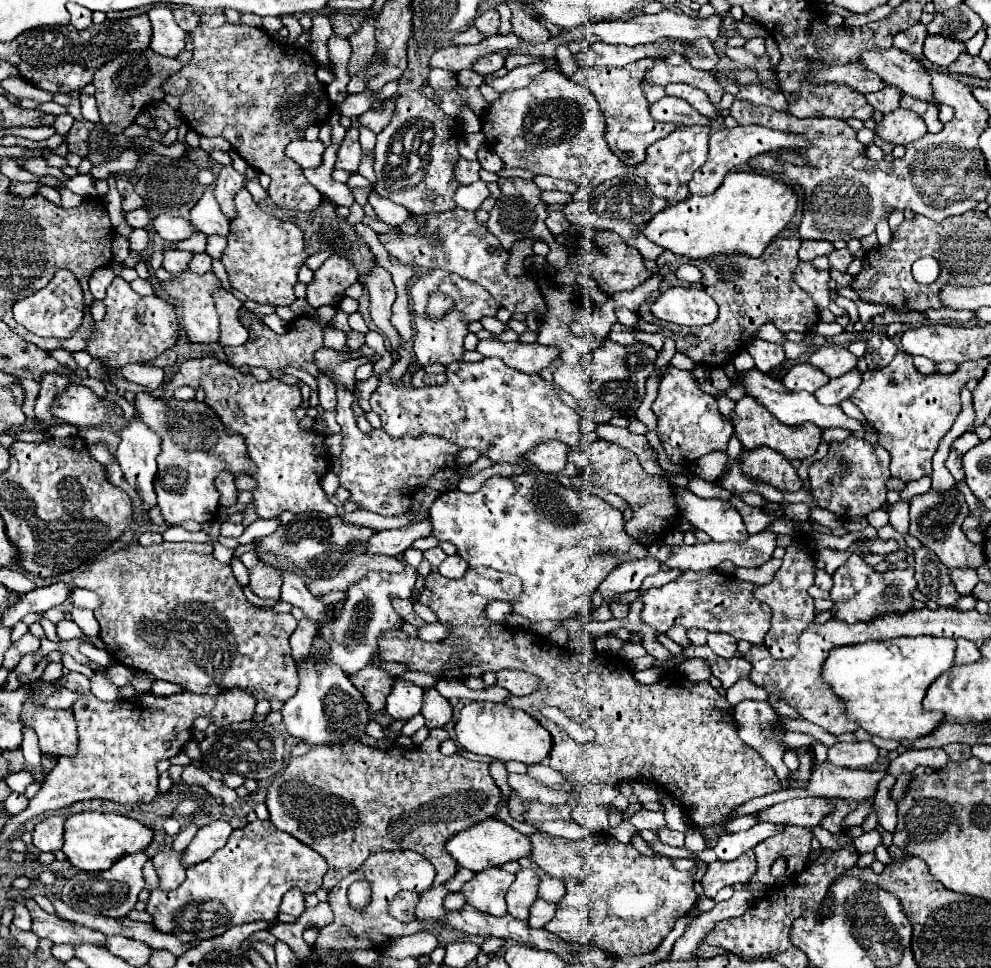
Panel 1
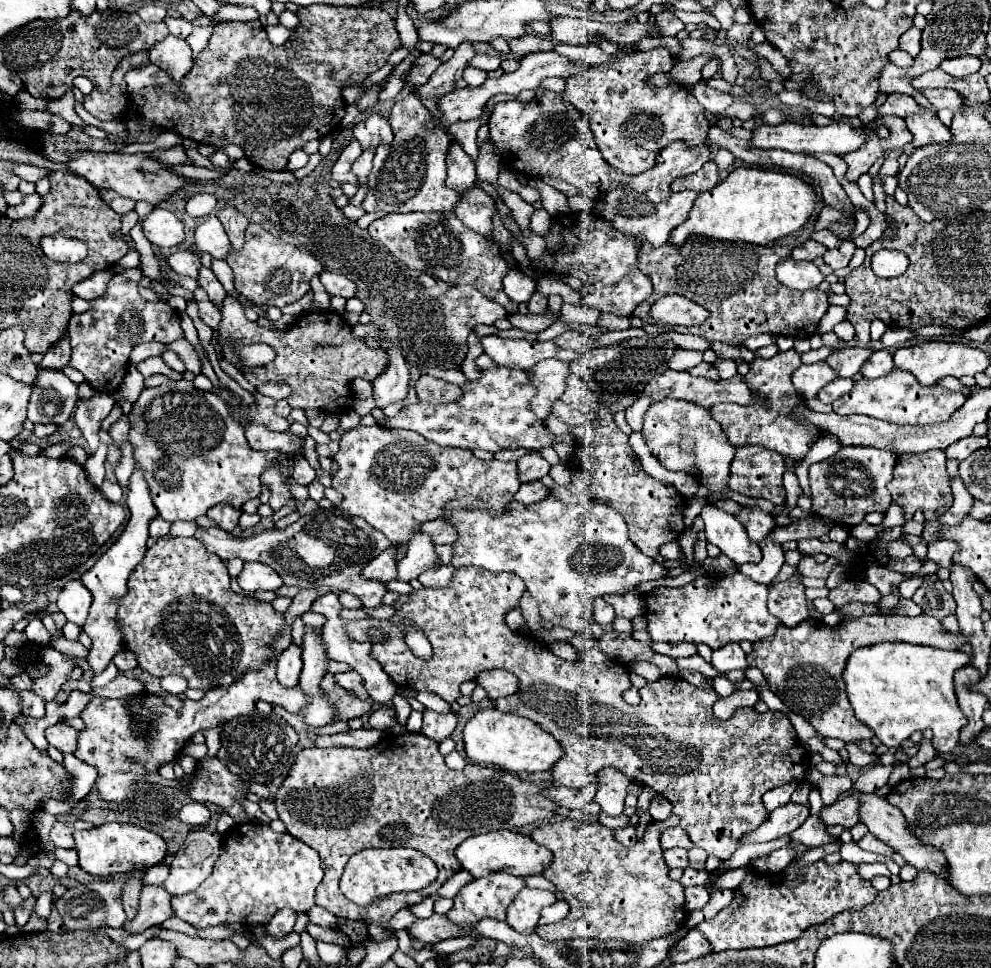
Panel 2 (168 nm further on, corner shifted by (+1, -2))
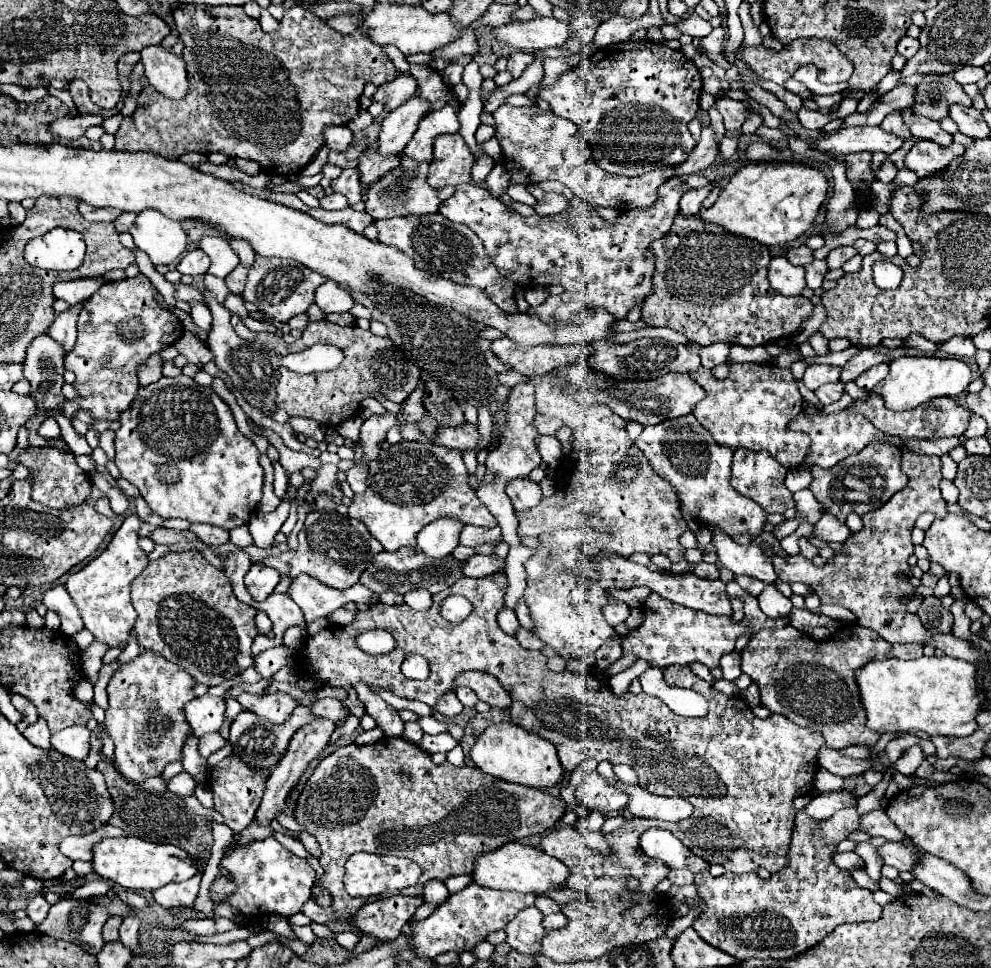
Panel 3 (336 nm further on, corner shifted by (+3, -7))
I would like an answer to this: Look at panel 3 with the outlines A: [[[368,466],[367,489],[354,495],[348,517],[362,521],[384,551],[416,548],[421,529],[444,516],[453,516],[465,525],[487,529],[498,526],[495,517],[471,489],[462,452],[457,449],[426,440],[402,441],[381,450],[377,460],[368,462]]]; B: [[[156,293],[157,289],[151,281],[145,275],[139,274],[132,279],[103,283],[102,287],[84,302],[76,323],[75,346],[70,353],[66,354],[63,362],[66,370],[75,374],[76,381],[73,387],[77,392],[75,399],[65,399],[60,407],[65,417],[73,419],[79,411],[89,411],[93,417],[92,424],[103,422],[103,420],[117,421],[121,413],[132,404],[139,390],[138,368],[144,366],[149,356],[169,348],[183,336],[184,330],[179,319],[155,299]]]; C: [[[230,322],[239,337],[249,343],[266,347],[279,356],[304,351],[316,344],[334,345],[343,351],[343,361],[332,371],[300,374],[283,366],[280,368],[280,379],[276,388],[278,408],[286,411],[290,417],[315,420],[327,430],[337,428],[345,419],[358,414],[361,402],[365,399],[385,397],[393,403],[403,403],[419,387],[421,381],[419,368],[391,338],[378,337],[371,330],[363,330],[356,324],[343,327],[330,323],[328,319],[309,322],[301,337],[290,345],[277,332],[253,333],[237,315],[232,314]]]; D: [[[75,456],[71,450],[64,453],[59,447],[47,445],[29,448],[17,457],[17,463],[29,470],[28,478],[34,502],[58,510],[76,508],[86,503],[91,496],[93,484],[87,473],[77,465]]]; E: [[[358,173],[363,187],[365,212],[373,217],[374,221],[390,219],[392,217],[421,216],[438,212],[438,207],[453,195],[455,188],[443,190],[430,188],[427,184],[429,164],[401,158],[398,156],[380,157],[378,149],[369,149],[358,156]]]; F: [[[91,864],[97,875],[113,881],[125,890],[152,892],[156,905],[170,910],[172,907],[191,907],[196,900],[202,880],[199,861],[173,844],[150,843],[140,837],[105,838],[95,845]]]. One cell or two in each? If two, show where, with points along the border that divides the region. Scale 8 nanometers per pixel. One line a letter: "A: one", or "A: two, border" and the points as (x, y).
A: one
B: one
C: one
D: one
E: two, border (400, 159), (394, 168), (365, 191)
F: two, border (201, 871), (186, 880), (169, 883), (152, 892)

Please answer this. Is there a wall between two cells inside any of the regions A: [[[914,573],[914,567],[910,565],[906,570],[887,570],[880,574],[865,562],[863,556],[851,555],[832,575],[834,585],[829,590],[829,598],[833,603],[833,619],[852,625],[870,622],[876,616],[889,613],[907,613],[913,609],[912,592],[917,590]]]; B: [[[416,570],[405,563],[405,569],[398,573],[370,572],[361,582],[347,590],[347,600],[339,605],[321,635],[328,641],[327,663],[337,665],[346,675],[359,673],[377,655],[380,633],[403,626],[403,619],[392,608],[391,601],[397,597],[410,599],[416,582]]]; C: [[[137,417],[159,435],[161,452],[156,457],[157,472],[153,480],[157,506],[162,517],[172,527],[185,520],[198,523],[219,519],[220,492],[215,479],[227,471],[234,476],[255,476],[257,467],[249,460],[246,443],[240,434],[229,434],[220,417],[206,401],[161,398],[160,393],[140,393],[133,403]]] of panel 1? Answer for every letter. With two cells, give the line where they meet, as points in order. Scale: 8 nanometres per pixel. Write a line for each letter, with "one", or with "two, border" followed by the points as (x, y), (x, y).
A: one
B: one
C: one

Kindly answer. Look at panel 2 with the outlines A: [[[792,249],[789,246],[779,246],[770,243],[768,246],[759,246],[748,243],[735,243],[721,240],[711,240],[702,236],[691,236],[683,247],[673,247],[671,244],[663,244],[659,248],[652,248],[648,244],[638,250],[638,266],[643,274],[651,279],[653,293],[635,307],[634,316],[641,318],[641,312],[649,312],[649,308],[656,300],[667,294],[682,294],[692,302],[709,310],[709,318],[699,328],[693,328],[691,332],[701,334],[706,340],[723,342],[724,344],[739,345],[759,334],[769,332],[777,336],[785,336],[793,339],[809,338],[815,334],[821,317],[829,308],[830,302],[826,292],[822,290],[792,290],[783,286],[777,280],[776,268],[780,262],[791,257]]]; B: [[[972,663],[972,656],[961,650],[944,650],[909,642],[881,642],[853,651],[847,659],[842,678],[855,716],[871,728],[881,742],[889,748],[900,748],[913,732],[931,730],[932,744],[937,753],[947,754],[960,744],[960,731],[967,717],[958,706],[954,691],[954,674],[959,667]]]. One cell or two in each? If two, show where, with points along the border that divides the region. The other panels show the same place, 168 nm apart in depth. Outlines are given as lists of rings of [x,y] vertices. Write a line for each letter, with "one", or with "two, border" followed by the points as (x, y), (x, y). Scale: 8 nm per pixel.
A: one
B: one

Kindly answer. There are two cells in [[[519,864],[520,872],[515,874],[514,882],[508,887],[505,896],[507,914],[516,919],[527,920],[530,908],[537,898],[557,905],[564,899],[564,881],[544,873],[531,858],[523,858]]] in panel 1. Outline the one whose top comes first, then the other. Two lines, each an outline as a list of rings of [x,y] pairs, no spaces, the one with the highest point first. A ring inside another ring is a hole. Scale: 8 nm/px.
[[[523,858],[519,861],[521,867],[528,867],[538,876],[538,896],[542,900],[547,900],[558,905],[565,896],[565,885],[561,879],[553,878],[548,873],[544,873],[531,858]]]
[[[521,867],[506,892],[507,914],[516,919],[527,920],[530,908],[537,898],[538,876],[528,867]]]

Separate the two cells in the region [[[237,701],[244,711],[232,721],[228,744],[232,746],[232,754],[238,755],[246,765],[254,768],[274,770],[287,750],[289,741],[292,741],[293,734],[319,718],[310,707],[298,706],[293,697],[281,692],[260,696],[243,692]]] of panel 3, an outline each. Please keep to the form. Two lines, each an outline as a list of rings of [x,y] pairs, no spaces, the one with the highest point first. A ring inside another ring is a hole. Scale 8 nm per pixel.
[[[279,692],[276,695],[253,695],[241,693],[237,697],[242,709],[263,717],[275,725],[283,724],[298,706],[295,699],[290,695]]]
[[[297,706],[283,724],[275,725],[263,717],[258,717],[256,714],[244,710],[232,721],[228,744],[232,746],[232,754],[238,755],[246,765],[274,770],[287,750],[289,741],[292,741],[293,734],[302,729],[304,725],[312,724],[312,721],[318,718],[312,713],[310,707]]]

